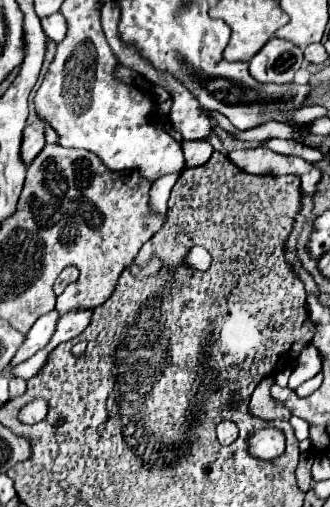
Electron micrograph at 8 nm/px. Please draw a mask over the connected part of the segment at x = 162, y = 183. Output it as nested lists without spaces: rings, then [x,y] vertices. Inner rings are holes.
[[[166,174],[166,176],[152,182],[152,188],[150,188],[150,216],[154,216],[154,212],[166,214],[166,202],[170,198],[170,190],[176,184],[176,180],[178,180],[178,174]]]

